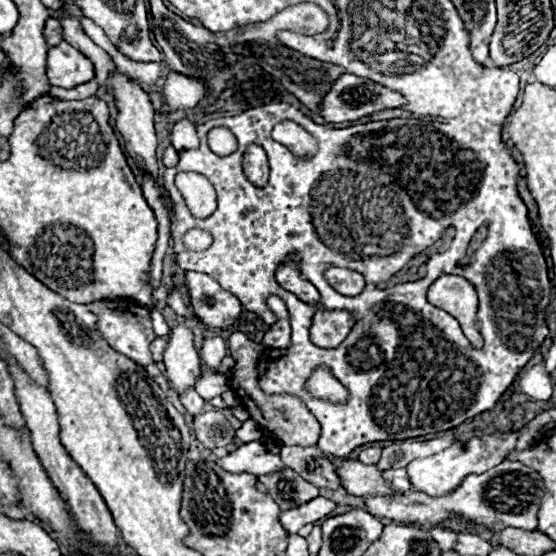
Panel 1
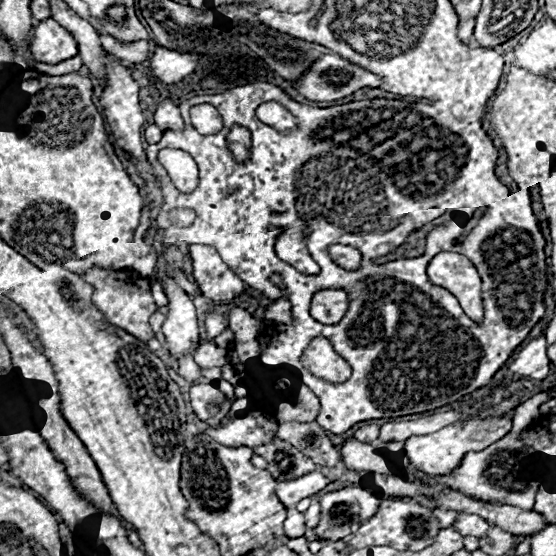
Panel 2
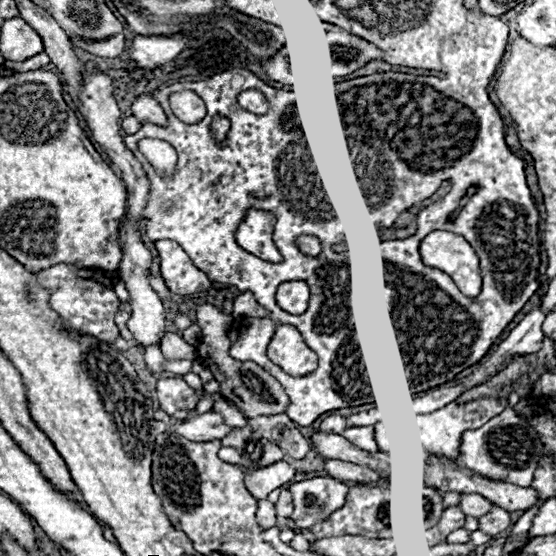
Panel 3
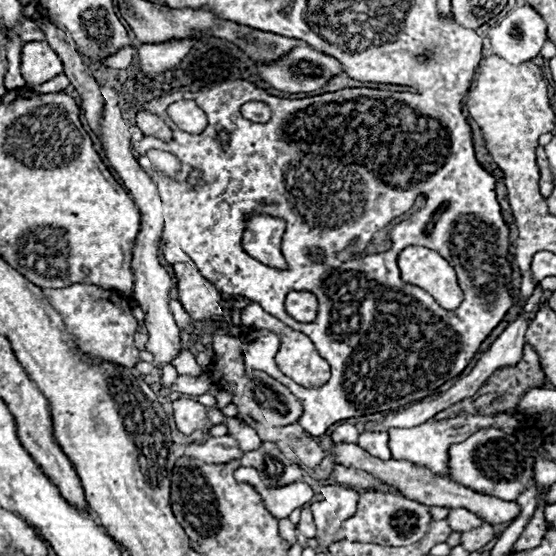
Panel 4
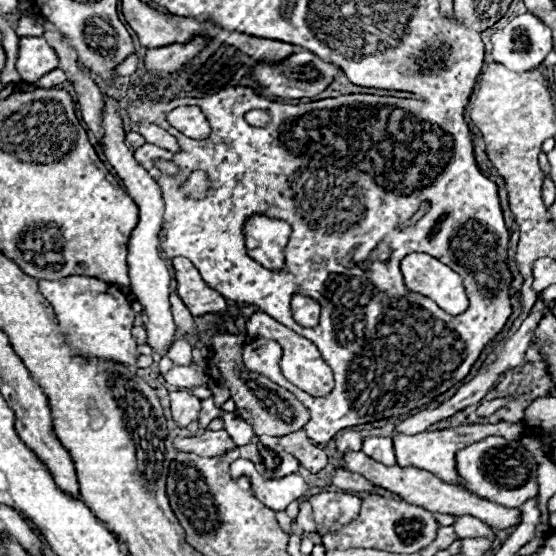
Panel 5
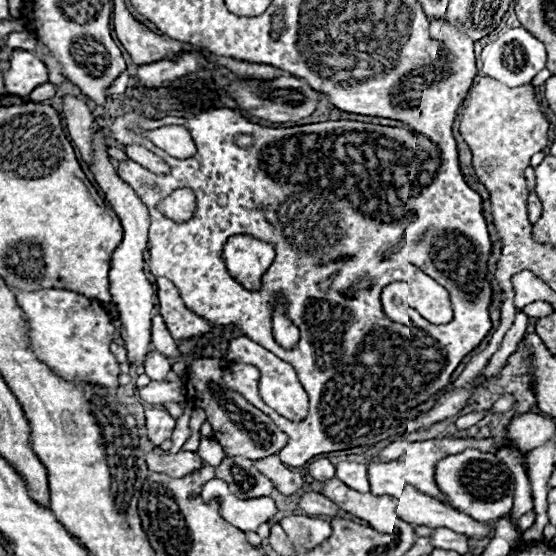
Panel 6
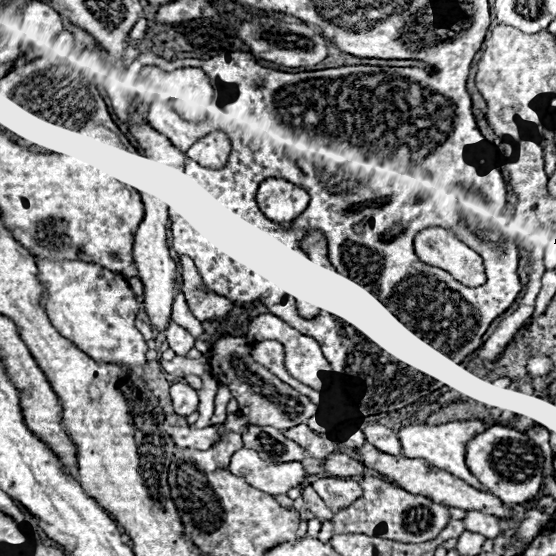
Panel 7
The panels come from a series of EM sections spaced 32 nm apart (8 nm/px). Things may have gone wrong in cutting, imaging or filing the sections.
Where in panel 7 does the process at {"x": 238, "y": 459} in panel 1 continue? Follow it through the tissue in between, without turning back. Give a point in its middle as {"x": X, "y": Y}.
{"x": 201, "y": 440}

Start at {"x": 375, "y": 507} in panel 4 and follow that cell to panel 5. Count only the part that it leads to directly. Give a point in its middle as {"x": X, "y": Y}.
{"x": 393, "y": 526}

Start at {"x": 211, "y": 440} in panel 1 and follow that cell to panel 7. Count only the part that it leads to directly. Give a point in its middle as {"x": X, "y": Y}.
{"x": 186, "y": 399}

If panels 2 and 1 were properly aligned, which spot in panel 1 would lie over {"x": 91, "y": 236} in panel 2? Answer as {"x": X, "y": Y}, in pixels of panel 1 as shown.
{"x": 109, "y": 260}

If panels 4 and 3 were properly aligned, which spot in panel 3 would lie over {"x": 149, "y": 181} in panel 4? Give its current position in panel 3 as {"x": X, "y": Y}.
{"x": 136, "y": 158}

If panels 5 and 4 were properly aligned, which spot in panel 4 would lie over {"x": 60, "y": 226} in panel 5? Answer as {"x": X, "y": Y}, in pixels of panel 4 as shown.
{"x": 64, "y": 232}

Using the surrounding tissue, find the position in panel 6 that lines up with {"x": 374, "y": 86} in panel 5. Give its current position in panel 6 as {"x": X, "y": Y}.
{"x": 362, "y": 113}

